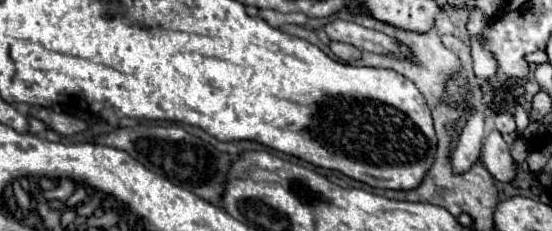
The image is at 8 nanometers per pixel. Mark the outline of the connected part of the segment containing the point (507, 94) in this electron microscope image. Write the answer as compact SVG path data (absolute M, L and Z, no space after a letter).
M517 79L513 81L511 85L501 85L501 87L495 87L495 95L493 95L493 101L491 101L491 109L493 113L509 113L509 115L515 115L515 107L521 103L521 97L525 97L525 87L523 87L523 81Z

